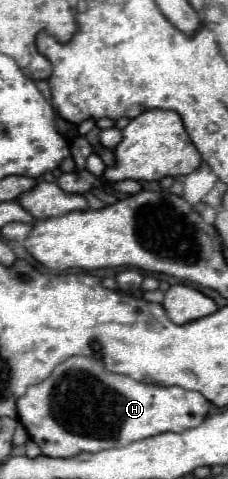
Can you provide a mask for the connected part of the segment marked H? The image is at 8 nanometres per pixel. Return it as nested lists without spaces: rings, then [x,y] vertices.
[[[72,356],[58,364],[54,372],[40,384],[30,386],[28,392],[18,398],[18,418],[28,428],[30,438],[40,446],[46,456],[76,456],[80,452],[100,452],[106,448],[126,446],[134,440],[150,438],[162,432],[180,432],[200,426],[210,410],[210,402],[200,392],[190,392],[178,386],[156,386],[140,384],[128,376],[112,374],[96,358]]]

